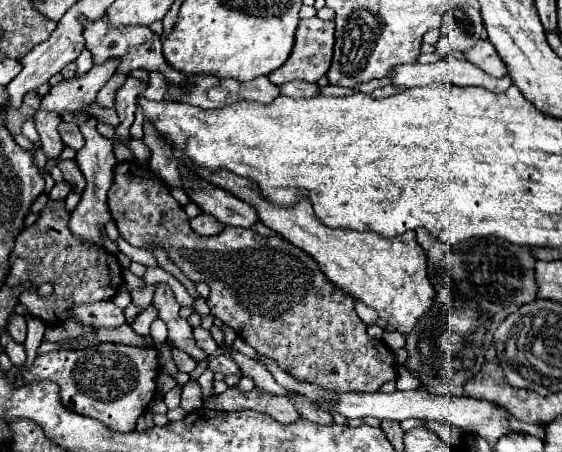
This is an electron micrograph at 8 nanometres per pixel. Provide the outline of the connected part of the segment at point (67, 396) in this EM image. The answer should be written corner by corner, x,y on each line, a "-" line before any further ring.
105,342
99,346
83,350
55,350
39,354
31,370
23,374
27,384
51,380
59,386
59,396
63,406
69,410
95,418
109,426
113,432
133,432
137,418
147,412
151,400
155,398
155,376
159,372
157,350
137,348
115,342

